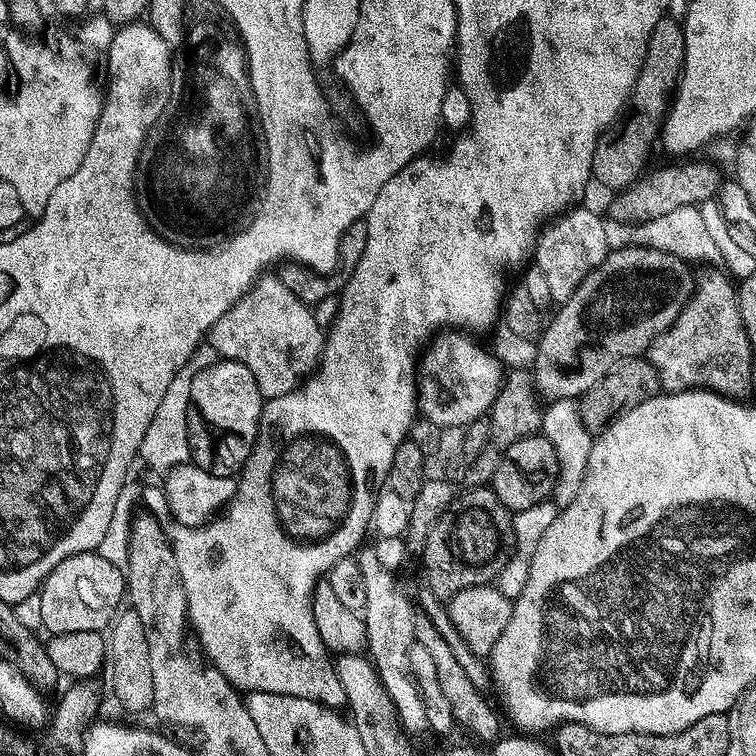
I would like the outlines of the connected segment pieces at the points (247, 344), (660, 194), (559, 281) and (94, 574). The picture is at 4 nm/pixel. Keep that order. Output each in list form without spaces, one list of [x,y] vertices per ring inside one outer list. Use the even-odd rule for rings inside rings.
[[[275,275],[266,276],[257,279],[213,321],[210,327],[210,343],[220,358],[242,362],[242,366],[246,366],[246,370],[250,370],[250,374],[254,376],[254,382],[258,382],[261,397],[271,398],[280,396],[293,385],[294,381],[288,377],[292,372],[292,356],[315,357],[323,347],[325,333],[322,331],[322,324],[320,328],[315,314],[312,313],[315,311],[309,305],[298,299]]]
[[[684,164],[681,168],[660,168],[657,172],[651,172],[637,180],[632,187],[613,195],[616,197],[608,208],[609,221],[617,220],[620,224],[628,224],[627,226],[645,224],[683,204],[699,205],[713,195],[716,172],[708,164]]]
[[[584,206],[573,207],[547,227],[534,249],[535,267],[542,270],[550,285],[552,303],[556,306],[564,304],[572,297],[577,286],[608,257],[610,251],[608,232],[604,229],[605,221],[600,221],[590,209],[580,207]]]
[[[96,550],[79,552],[58,562],[40,585],[40,620],[48,634],[103,633],[112,624],[126,592],[126,576],[100,554]]]

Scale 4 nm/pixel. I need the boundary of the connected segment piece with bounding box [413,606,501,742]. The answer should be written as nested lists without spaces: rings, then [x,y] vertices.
[[[420,606],[413,610],[413,634],[415,641],[426,647],[427,653],[431,655],[431,660],[435,663],[435,673],[438,674],[438,683],[442,688],[442,693],[450,702],[455,721],[461,725],[465,724],[476,735],[484,740],[495,741],[501,735],[500,720],[492,713],[492,708],[488,705],[488,700],[476,689],[476,684],[472,681],[470,673],[464,669],[462,661],[456,657],[456,648],[448,644],[446,638],[439,632],[438,627],[428,617],[425,609]]]

